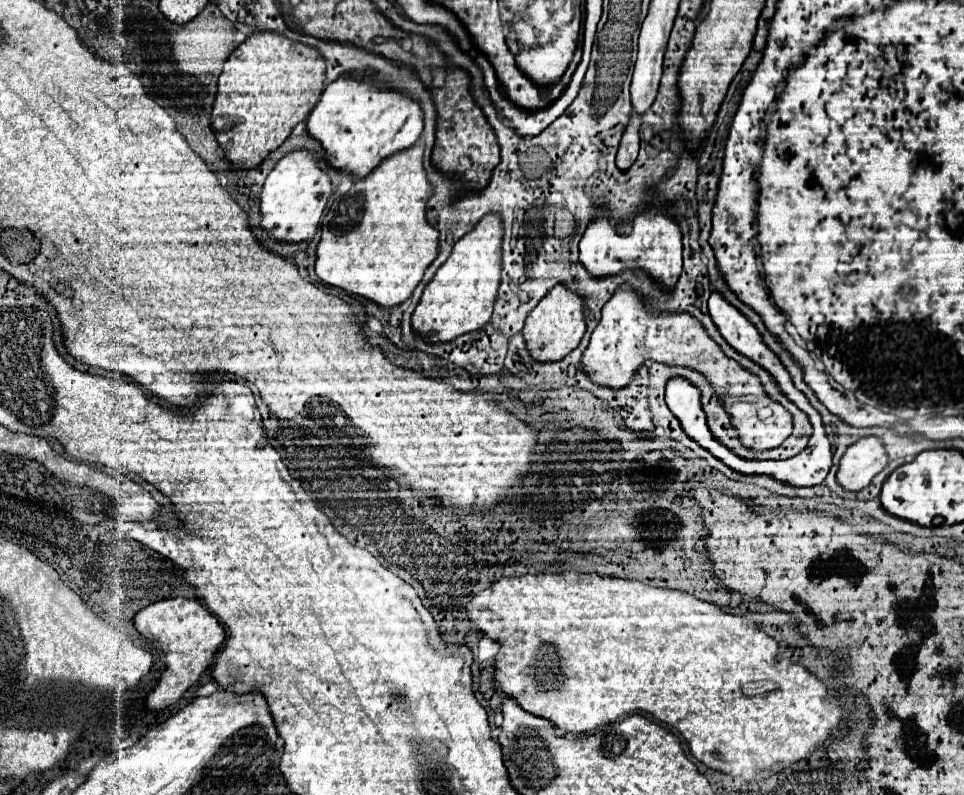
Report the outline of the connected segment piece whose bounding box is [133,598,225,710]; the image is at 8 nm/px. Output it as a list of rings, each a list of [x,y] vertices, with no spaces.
[[[167,598],[153,602],[147,608],[139,610],[133,622],[137,632],[147,640],[157,642],[167,658],[165,672],[161,674],[157,686],[145,698],[147,710],[163,710],[175,704],[183,696],[183,692],[189,690],[209,668],[215,652],[225,638],[225,630],[219,620],[201,602],[187,598]]]

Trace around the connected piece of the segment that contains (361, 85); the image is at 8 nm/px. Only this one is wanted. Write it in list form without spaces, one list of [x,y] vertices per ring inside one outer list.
[[[339,78],[339,82],[331,82],[307,118],[307,134],[313,140],[319,140],[321,148],[325,150],[325,162],[331,168],[355,178],[365,178],[385,158],[411,148],[419,140],[421,132],[423,112],[417,102],[403,98],[403,94],[395,94],[395,90],[375,90],[371,82],[355,82],[355,78]]]

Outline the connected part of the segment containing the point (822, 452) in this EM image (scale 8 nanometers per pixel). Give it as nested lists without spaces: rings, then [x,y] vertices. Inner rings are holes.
[[[831,444],[829,446],[807,446],[801,454],[785,460],[785,462],[755,462],[743,460],[735,456],[731,450],[709,450],[717,460],[721,460],[731,470],[755,476],[765,474],[779,482],[791,486],[817,486],[823,484],[829,468],[831,468]]]

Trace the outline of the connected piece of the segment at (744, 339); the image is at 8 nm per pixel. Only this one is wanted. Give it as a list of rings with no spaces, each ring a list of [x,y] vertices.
[[[715,292],[711,294],[711,298],[709,298],[709,314],[713,314],[713,324],[717,326],[720,334],[727,341],[729,346],[767,370],[774,377],[780,391],[788,399],[791,394],[800,392],[794,386],[789,373],[785,370],[785,367],[781,364],[779,358],[763,344],[763,340],[761,340],[759,332],[755,330],[755,326],[753,326],[753,324],[751,324],[737,308],[733,308],[729,302],[725,302],[721,294],[715,294]]]

